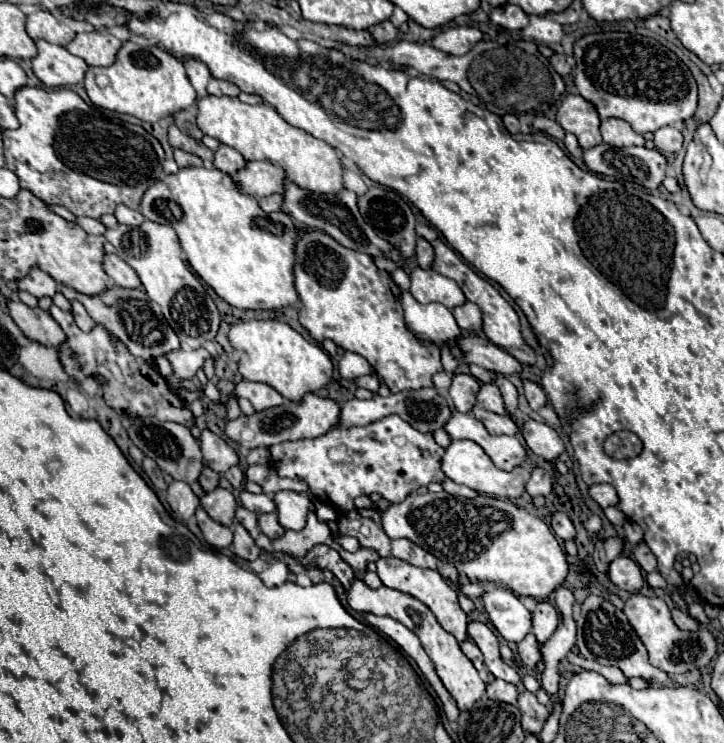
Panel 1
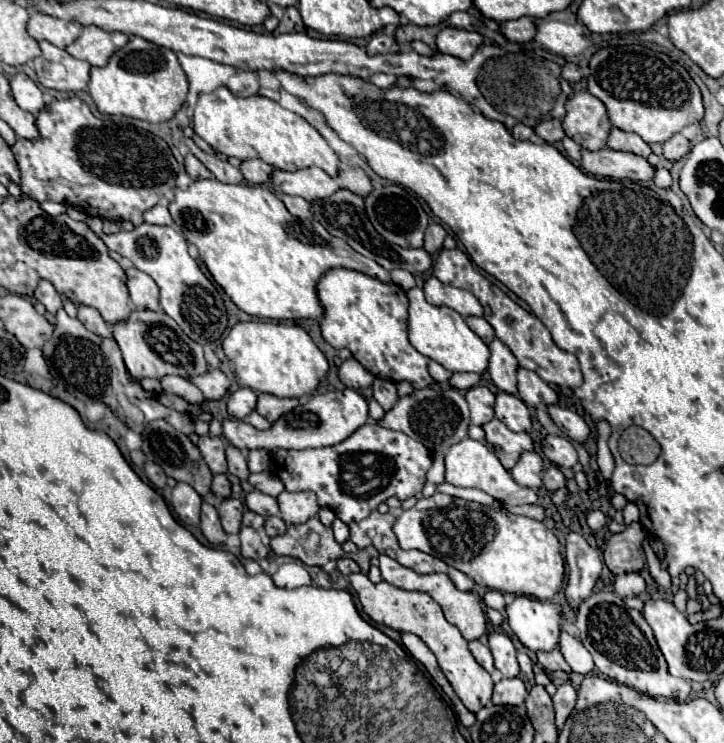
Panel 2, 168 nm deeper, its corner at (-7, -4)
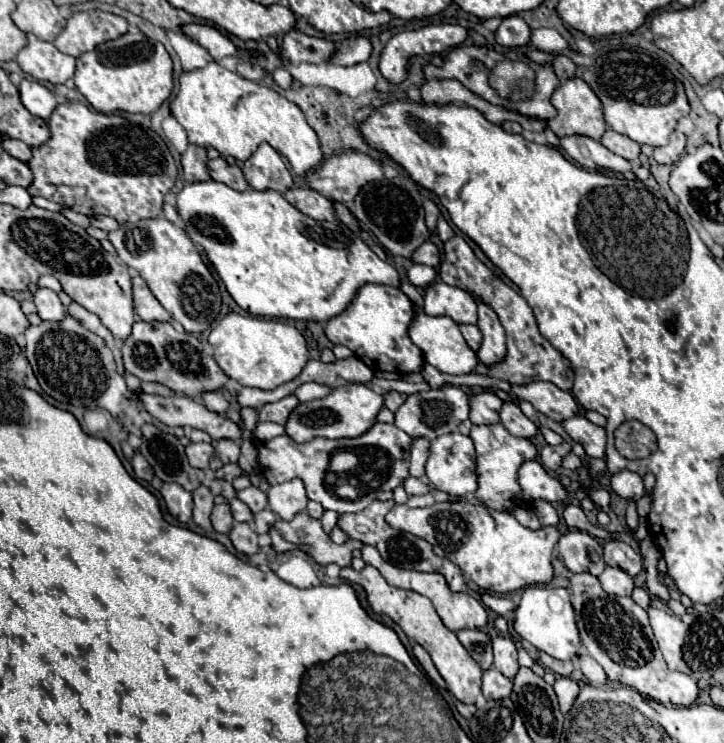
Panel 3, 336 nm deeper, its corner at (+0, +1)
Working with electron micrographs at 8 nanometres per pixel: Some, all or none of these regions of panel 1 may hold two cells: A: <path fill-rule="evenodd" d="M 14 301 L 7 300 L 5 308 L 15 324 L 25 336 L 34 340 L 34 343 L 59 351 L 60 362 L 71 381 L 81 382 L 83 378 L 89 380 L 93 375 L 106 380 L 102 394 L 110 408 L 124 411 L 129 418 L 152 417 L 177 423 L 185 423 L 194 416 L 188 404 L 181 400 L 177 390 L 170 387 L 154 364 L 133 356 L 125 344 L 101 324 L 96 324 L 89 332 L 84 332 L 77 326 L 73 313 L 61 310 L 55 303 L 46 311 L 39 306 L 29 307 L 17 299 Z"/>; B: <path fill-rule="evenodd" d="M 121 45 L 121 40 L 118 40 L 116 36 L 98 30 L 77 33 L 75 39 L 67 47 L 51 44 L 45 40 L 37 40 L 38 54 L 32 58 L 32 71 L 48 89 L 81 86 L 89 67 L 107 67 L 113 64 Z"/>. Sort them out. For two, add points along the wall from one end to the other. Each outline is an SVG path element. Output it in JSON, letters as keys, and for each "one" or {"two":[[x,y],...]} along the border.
{"A":{"two":[[48,310],[65,335],[65,340],[59,350]]},"B":{"two":[[66,47],[71,53],[81,57],[90,66]]}}

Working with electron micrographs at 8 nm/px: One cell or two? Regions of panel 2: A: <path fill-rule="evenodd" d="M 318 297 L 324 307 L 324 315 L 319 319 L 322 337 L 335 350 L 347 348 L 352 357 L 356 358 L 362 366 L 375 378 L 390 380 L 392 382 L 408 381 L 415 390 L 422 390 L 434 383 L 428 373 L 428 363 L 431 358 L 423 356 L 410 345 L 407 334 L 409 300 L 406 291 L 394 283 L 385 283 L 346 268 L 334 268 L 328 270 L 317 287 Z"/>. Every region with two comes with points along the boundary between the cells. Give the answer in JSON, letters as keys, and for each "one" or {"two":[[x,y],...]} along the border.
{"A":"one"}

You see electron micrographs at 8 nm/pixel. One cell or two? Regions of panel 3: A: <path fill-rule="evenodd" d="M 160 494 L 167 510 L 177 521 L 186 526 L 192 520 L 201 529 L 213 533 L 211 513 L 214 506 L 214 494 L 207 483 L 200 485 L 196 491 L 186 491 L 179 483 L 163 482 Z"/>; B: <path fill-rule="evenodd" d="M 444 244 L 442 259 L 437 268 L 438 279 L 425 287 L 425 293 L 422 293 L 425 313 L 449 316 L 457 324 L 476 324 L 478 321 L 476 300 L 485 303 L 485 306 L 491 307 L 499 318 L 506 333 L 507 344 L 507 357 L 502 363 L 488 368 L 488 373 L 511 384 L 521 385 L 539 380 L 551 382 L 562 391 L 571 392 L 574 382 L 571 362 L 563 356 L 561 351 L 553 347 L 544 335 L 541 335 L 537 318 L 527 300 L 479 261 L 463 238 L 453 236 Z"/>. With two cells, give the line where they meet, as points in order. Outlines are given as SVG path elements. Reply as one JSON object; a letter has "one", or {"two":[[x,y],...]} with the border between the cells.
{"A":{"two":[[192,492],[193,506],[192,519]]},"B":{"two":[[438,279],[448,284],[459,286],[476,299]]}}

